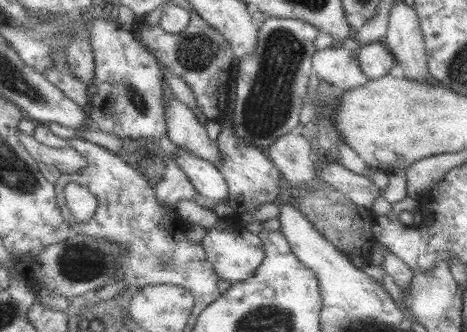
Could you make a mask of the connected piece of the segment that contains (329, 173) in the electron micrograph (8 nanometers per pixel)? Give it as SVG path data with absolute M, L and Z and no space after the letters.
M333 159L322 166L320 180L338 188L351 202L364 208L372 208L376 198L381 196L383 190L378 188L371 177L356 174L352 168L344 166L338 159Z

